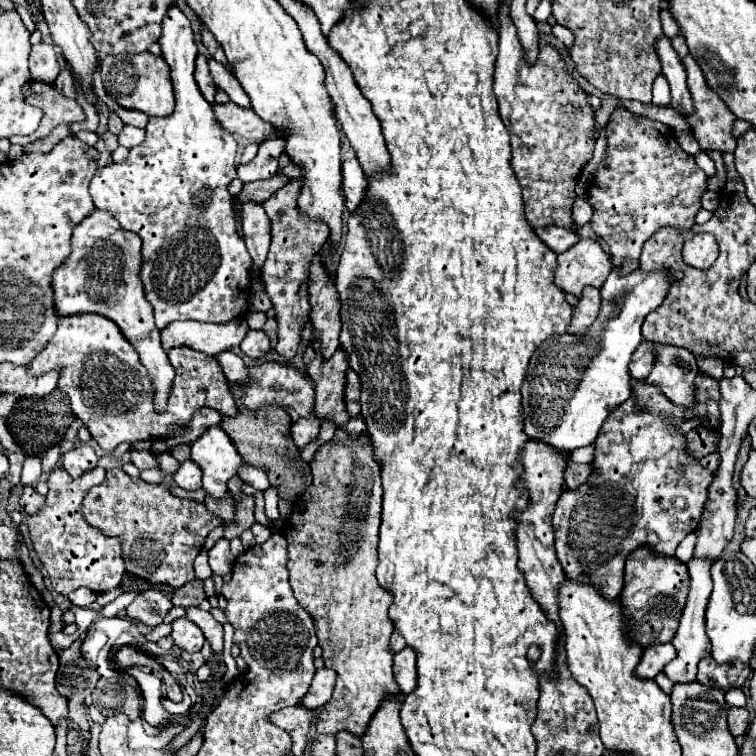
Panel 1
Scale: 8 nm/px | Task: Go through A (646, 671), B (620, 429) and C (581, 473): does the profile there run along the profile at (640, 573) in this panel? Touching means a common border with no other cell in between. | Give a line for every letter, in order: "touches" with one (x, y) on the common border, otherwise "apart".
A: touches (657, 644)
B: touches (631, 552)
C: apart

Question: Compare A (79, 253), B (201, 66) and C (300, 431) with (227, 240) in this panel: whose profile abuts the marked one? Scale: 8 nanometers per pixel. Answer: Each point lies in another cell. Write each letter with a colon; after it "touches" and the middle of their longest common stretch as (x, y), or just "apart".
A: touches (141, 261)
B: touches (198, 85)
C: apart

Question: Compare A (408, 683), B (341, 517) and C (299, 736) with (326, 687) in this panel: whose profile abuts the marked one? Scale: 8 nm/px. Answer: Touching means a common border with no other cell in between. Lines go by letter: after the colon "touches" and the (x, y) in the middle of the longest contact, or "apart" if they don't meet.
A: apart
B: touches (333, 688)
C: touches (308, 707)

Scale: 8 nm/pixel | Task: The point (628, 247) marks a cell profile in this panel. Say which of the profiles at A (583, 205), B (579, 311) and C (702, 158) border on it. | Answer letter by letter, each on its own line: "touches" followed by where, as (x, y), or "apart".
A: touches (591, 205)
B: apart
C: touches (700, 167)

